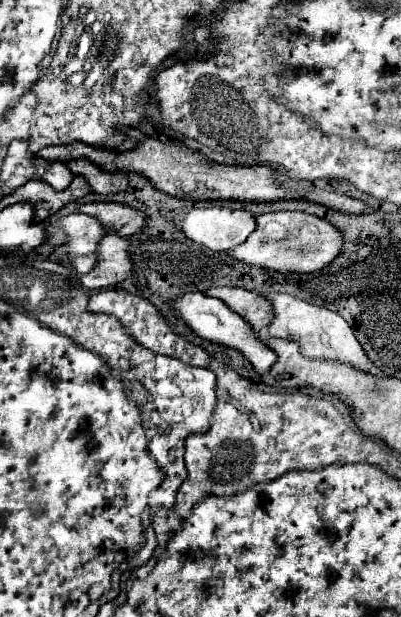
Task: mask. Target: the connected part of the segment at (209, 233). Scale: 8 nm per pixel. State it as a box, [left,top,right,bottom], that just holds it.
[183,208,257,252]

